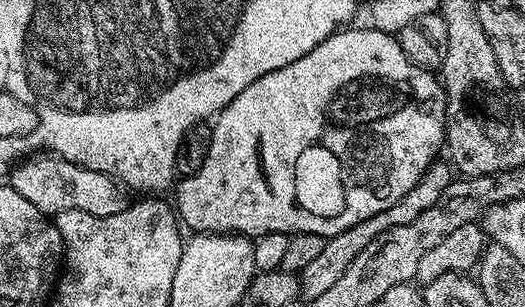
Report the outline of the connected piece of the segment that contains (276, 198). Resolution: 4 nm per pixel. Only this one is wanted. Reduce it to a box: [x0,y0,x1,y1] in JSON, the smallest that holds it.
[173,28,447,238]

